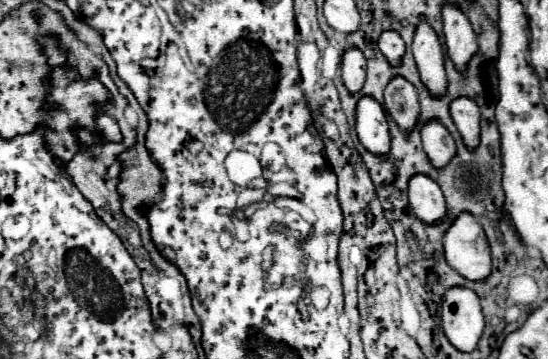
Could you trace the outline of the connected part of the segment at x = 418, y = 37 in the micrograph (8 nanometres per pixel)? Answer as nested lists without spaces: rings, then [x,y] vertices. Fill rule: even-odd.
[[[426,21],[418,23],[414,43],[412,43],[412,53],[416,59],[420,79],[426,85],[426,89],[434,97],[442,97],[446,93],[446,87],[448,87],[442,45]]]

